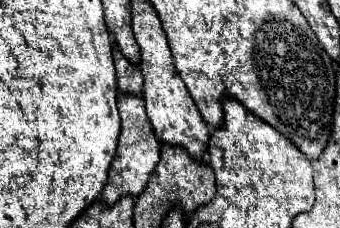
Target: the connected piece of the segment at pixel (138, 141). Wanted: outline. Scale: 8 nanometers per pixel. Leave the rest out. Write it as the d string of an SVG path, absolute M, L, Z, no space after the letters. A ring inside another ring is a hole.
M119 93L117 109L119 109L119 117L121 117L121 135L119 135L115 159L109 169L107 183L101 193L101 199L107 205L113 205L123 195L137 197L145 189L145 185L153 173L153 167L159 161L159 143L157 143L157 137L153 135L153 127L149 123L149 117L145 115L143 99L129 99L129 95Z

